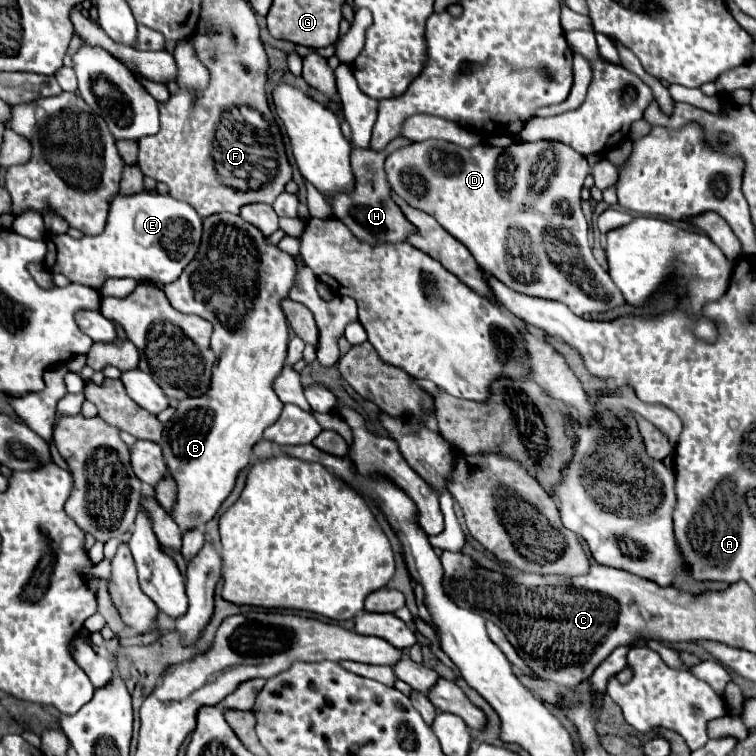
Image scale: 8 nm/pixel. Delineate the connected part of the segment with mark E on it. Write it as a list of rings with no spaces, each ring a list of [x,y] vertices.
[[[144,190],[130,196],[116,194],[112,198],[106,230],[102,234],[82,236],[80,240],[68,234],[46,236],[46,270],[50,274],[62,274],[70,282],[78,282],[94,290],[100,290],[108,278],[134,278],[170,284],[198,252],[202,218],[186,202],[168,194]]]

